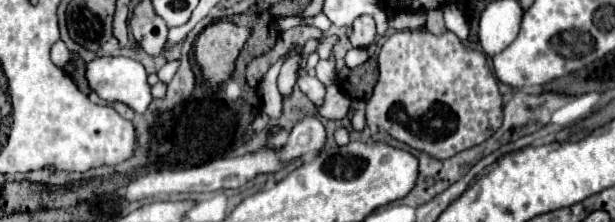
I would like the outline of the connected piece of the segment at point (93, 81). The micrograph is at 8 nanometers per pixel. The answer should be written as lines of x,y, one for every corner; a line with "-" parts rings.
100,57
86,65
86,79
88,79
88,85
92,91
96,91
108,103
122,101
122,103
130,105
136,113
144,113
148,109
148,105
152,103
150,85
148,85
146,77
148,75
146,75
146,69
142,67
142,63
138,63
136,59
130,59
130,57

